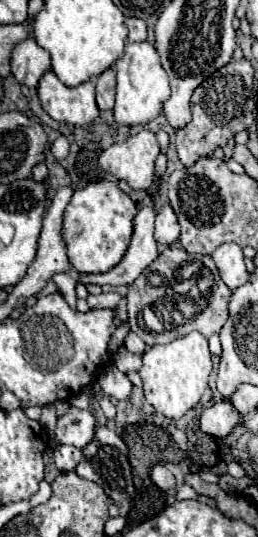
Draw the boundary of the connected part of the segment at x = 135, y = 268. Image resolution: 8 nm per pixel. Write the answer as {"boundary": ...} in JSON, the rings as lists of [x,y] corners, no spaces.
{"boundary":[[[147,197],[141,211],[135,217],[135,231],[131,237],[131,245],[125,253],[125,257],[109,269],[107,273],[79,273],[77,283],[83,285],[131,285],[143,269],[155,261],[157,257],[157,243],[153,239],[153,223],[155,223],[155,211],[153,211],[155,197]]]}

